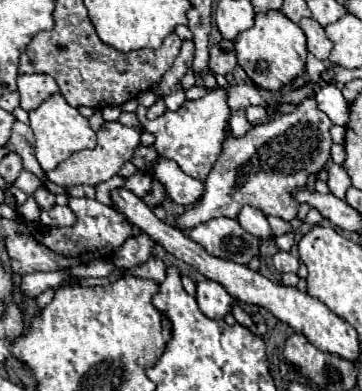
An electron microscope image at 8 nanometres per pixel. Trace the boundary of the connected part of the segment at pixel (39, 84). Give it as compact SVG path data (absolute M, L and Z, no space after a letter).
M20 74L18 76L18 92L20 92L20 108L30 112L38 108L48 96L58 92L58 84L48 74Z

